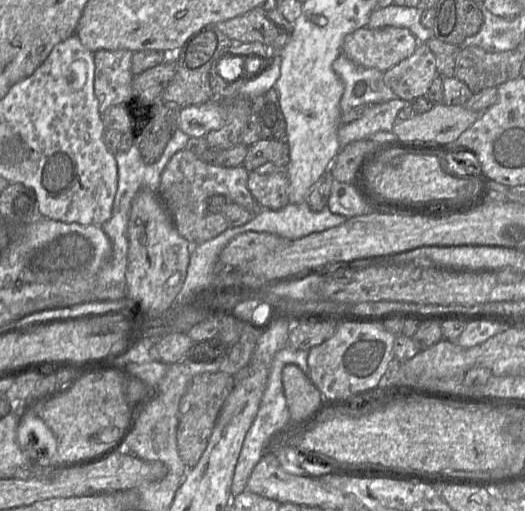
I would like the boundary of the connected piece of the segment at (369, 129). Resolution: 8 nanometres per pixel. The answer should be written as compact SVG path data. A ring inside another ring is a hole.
M398 97L369 106L361 118L339 127L338 138L341 148L353 141L366 139L379 131L392 132L398 112L410 105L410 101Z

